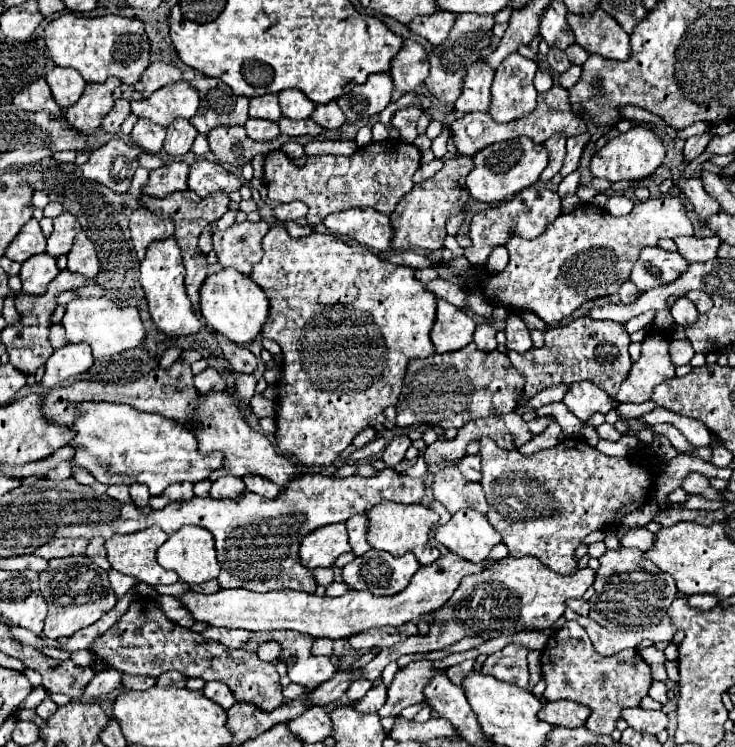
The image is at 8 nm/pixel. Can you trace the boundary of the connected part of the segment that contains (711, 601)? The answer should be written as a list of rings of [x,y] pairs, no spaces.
[[[705,593],[705,595],[691,595],[687,597],[689,605],[693,607],[699,607],[699,609],[711,609],[711,607],[717,607],[719,605],[719,599],[711,593]]]

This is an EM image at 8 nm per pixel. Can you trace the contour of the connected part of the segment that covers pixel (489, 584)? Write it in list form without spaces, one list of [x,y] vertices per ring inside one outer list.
[[[505,557],[491,563],[479,575],[467,575],[455,595],[433,615],[437,621],[431,625],[429,635],[409,636],[393,645],[391,649],[381,649],[379,655],[363,667],[367,679],[375,681],[379,673],[387,667],[389,661],[405,655],[405,653],[425,653],[435,649],[445,649],[463,637],[481,637],[481,639],[495,639],[501,635],[515,635],[523,627],[537,627],[545,629],[551,627],[565,611],[567,599],[581,599],[583,593],[593,585],[595,571],[593,569],[579,569],[575,573],[555,573],[553,569],[539,563],[535,557]]]

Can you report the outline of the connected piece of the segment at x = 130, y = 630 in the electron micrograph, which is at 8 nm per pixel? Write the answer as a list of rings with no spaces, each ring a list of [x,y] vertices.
[[[153,599],[133,601],[129,611],[89,645],[89,651],[95,655],[95,661],[91,663],[91,669],[95,673],[117,669],[129,675],[159,677],[161,673],[175,669],[185,677],[221,681],[231,687],[231,693],[237,701],[251,701],[265,711],[275,709],[285,701],[281,695],[279,673],[275,671],[273,663],[259,661],[255,653],[243,649],[227,649],[219,643],[207,643],[199,633],[171,623],[155,605],[157,603]]]

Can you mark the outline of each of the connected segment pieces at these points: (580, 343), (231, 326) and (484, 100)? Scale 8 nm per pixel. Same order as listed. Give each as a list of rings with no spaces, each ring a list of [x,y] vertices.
[[[589,317],[573,319],[567,325],[551,327],[545,331],[545,345],[541,349],[529,349],[525,353],[507,351],[515,369],[519,369],[525,377],[525,399],[535,397],[547,387],[557,383],[577,383],[577,381],[591,381],[611,397],[617,395],[619,385],[627,379],[631,369],[629,359],[629,333],[621,323],[613,321],[593,321]]]
[[[221,269],[201,287],[201,313],[207,321],[207,327],[229,337],[237,345],[247,345],[261,333],[263,325],[267,323],[269,299],[251,277],[239,273],[237,269]]]
[[[477,61],[467,69],[467,75],[463,77],[463,89],[459,99],[455,101],[455,109],[463,113],[473,111],[487,111],[491,105],[491,81],[495,77],[495,71],[485,63]]]

